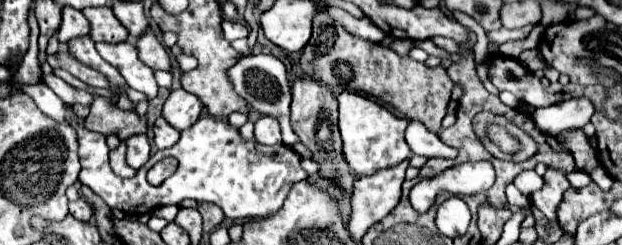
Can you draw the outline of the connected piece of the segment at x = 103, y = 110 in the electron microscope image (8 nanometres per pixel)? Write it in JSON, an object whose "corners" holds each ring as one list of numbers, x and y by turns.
{"corners":[[94,96,90,114,84,120,84,124,86,128,100,132,104,136,116,134,120,140,146,132,146,118,138,118,136,112,120,110,114,102,110,102,104,96]]}

